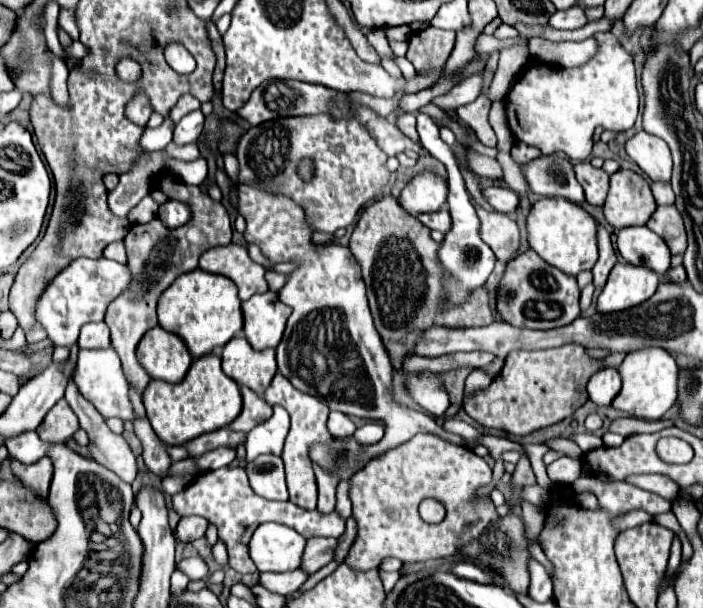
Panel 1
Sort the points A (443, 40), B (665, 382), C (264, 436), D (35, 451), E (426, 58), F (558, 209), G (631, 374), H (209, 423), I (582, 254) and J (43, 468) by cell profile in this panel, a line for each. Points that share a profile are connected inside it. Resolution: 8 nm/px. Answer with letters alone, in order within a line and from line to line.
A E
B G
C
D
F I
H
J

